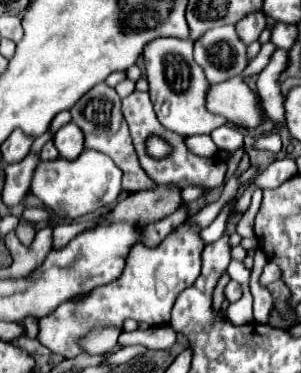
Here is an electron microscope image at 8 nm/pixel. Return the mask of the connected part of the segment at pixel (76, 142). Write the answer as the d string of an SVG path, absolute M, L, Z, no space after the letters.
M68 122L66 126L62 126L56 132L54 142L56 142L56 148L62 158L74 160L84 150L84 132L74 122Z

